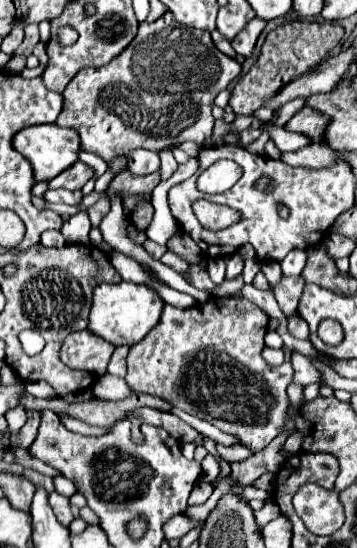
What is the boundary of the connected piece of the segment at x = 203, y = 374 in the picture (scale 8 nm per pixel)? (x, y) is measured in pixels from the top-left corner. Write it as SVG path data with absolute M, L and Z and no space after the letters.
M213 297L207 303L201 303L201 307L191 307L185 311L165 305L157 327L141 343L131 347L127 357L125 381L135 393L161 397L173 407L209 421L223 433L235 435L243 445L249 445L253 451L261 451L277 435L281 435L289 419L287 387L293 381L293 371L291 375L283 375L279 367L269 367L261 357L267 323L269 317L265 315L265 311L243 297Z

